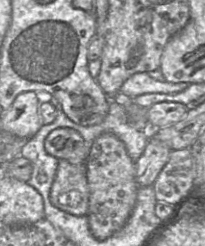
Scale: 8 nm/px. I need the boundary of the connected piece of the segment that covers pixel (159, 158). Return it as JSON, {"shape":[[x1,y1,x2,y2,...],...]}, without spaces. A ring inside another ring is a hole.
{"shape":[[149,139,144,153,135,161,135,179,139,187,152,185,166,165,171,150,163,142]]}

